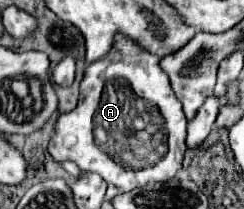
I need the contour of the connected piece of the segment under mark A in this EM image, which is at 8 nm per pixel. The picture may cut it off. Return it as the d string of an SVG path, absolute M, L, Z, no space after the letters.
M117 33L111 51L99 61L87 65L81 81L79 103L73 111L57 117L47 151L55 161L75 161L81 171L99 173L119 191L131 191L151 181L167 181L177 175L183 165L185 135L185 113L167 81L167 73L159 67L159 57L151 55L123 33Z

